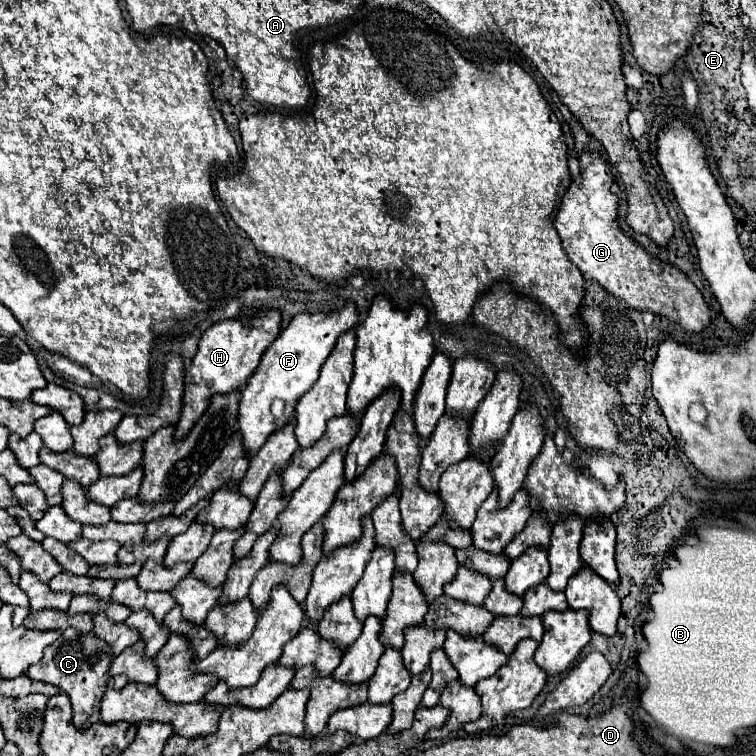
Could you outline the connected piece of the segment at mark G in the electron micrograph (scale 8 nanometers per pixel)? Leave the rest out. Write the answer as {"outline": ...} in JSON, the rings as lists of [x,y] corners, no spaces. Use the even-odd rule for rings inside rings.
{"outline":[[[582,153],[580,175],[562,197],[554,227],[562,239],[562,247],[584,277],[596,279],[606,291],[622,299],[634,309],[650,309],[672,319],[686,331],[698,333],[710,323],[710,309],[698,287],[670,263],[660,263],[640,243],[628,237],[618,225],[618,195],[612,193],[614,173],[598,153]]]}

